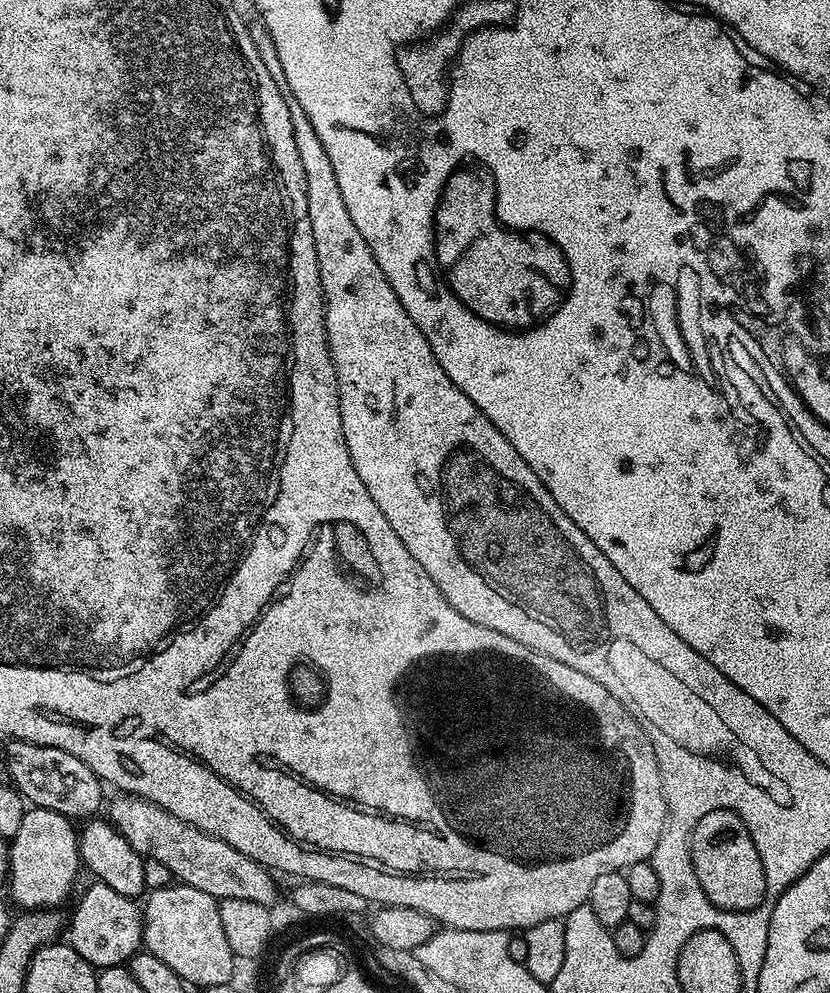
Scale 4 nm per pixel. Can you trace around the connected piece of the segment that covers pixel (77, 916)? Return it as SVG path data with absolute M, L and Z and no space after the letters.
M102 881L92 884L74 910L68 943L97 969L121 967L143 945L143 911L135 899L124 897Z

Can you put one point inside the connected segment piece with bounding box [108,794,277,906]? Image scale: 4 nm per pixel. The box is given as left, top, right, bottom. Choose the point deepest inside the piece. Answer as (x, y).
(196, 859)

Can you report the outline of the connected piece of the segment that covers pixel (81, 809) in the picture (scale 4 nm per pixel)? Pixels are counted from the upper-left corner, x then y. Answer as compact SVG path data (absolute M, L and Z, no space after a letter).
M9 739L2 752L2 758L8 767L8 778L11 786L24 797L29 805L42 809L54 810L71 820L89 819L105 803L105 785L99 776L74 754L58 750L54 746L38 746L25 740Z

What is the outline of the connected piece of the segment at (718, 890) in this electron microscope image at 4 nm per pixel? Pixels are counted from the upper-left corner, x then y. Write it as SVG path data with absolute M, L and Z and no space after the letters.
M710 811L698 820L691 834L691 862L699 885L720 911L748 912L765 903L768 887L761 855L745 823L733 811Z

